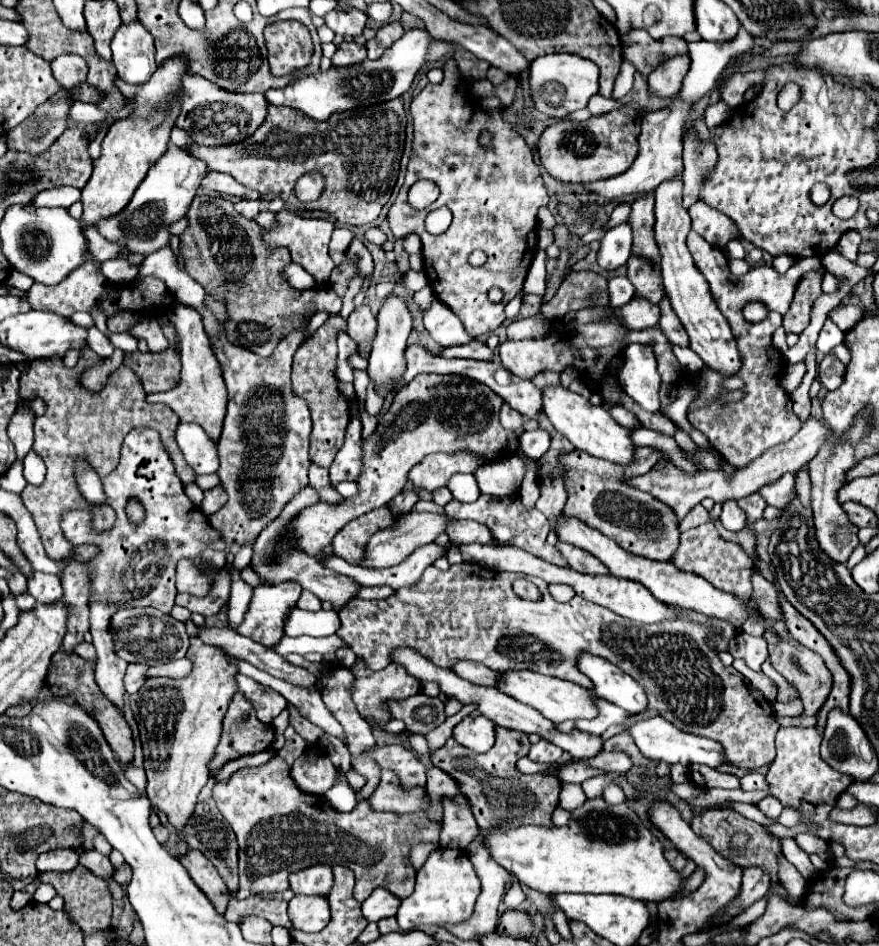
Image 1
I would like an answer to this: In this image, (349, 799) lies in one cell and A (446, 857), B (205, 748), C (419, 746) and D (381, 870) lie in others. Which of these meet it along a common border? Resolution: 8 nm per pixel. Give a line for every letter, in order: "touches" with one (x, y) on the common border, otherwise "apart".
A: apart
B: apart
C: apart
D: touches (338, 809)

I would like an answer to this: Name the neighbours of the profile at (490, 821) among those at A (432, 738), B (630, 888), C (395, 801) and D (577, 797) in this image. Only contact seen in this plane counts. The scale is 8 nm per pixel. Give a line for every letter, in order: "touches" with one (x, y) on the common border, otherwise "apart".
A: touches (442, 745)
B: touches (521, 826)
C: apart
D: touches (559, 794)

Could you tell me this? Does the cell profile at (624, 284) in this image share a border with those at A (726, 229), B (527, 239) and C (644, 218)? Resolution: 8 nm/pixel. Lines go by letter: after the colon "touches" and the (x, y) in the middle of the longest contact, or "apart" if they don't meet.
A: apart
B: apart
C: apart

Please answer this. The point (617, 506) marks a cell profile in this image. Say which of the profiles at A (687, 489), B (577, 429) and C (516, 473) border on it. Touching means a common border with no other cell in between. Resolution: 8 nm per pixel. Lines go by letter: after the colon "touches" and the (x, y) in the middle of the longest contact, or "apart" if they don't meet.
A: touches (650, 494)
B: touches (609, 460)
C: apart

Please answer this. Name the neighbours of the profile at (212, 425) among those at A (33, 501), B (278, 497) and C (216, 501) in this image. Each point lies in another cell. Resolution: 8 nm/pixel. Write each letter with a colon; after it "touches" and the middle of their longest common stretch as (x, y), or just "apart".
A: touches (168, 406)
B: touches (225, 386)
C: apart

